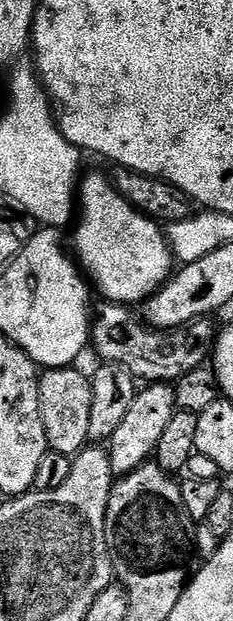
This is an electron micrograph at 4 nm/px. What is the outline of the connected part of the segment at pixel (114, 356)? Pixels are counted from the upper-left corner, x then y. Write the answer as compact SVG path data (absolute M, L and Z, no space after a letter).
M103 305L103 308L98 308L97 314L94 316L93 319L93 330L91 332L91 337L89 340L90 346L93 348L95 347L95 351L97 354L103 358L102 362L107 365L114 365L117 367L126 367L128 373L130 373L136 381L142 381L144 384L150 385L153 383L169 383L172 385L178 384L180 379L185 378L189 373L193 373L196 371L198 367L204 366L212 358L215 344L217 342L217 330L215 331L215 327L211 324L212 320L210 318L201 319L198 323L192 323L190 327L186 329L180 329L177 331L169 331L166 333L160 333L157 331L152 331L150 326L142 318L139 319L137 316L134 315L132 308L127 305Z

